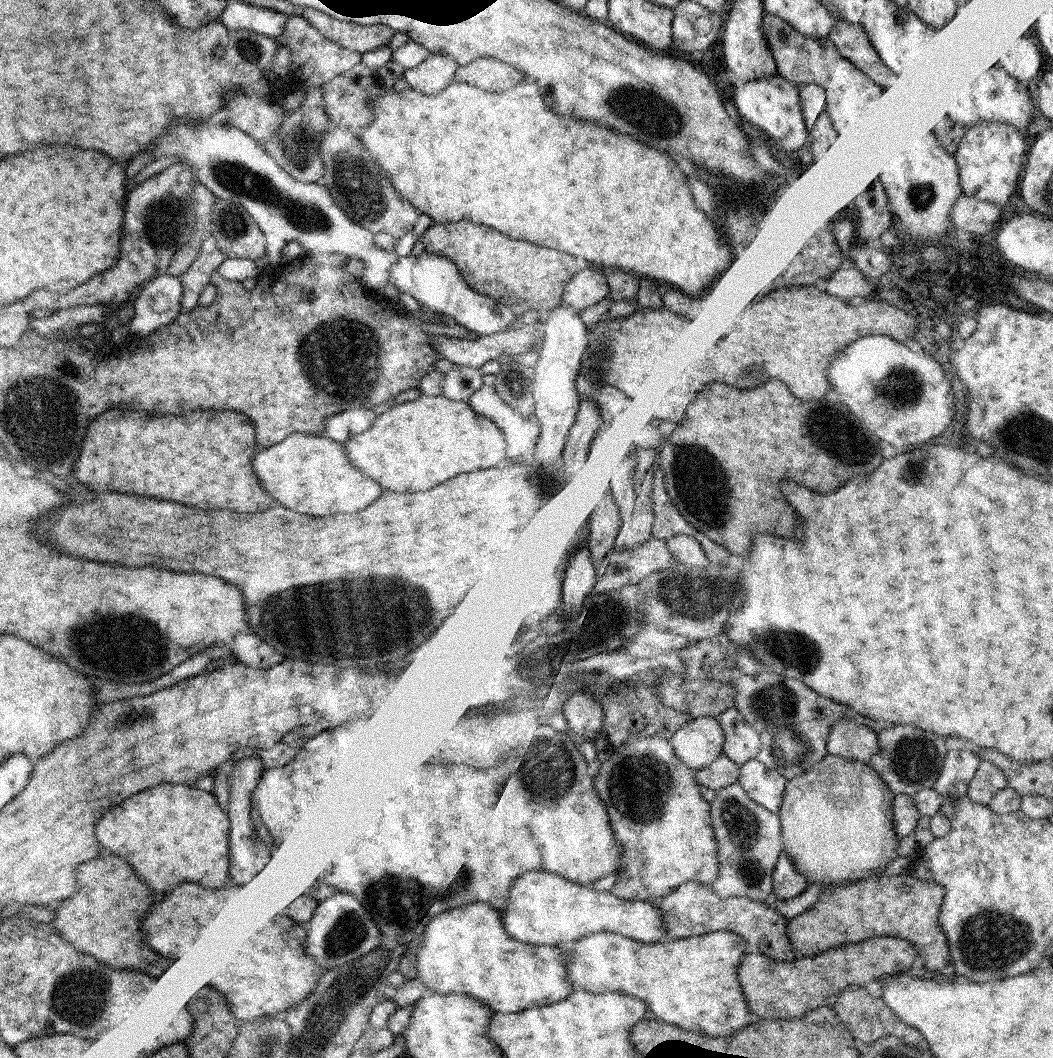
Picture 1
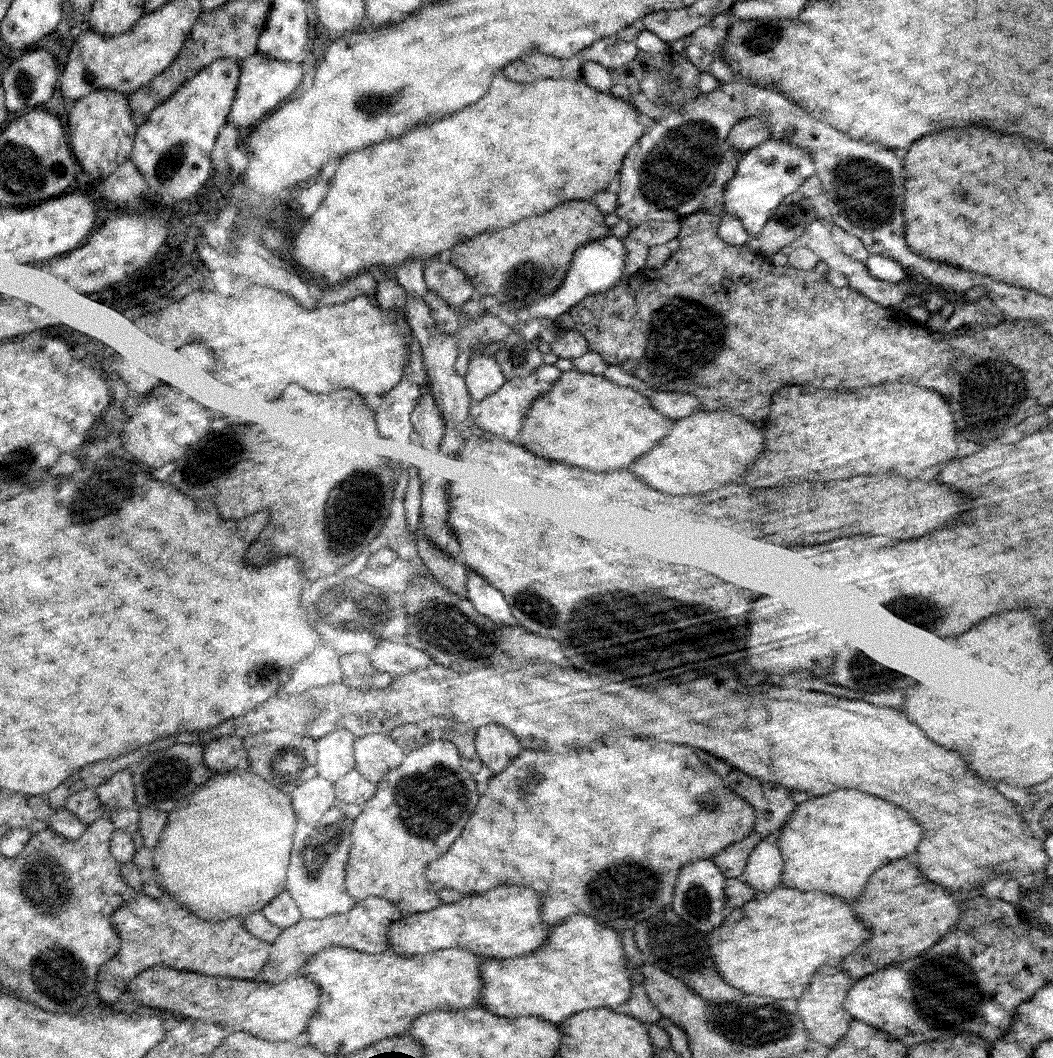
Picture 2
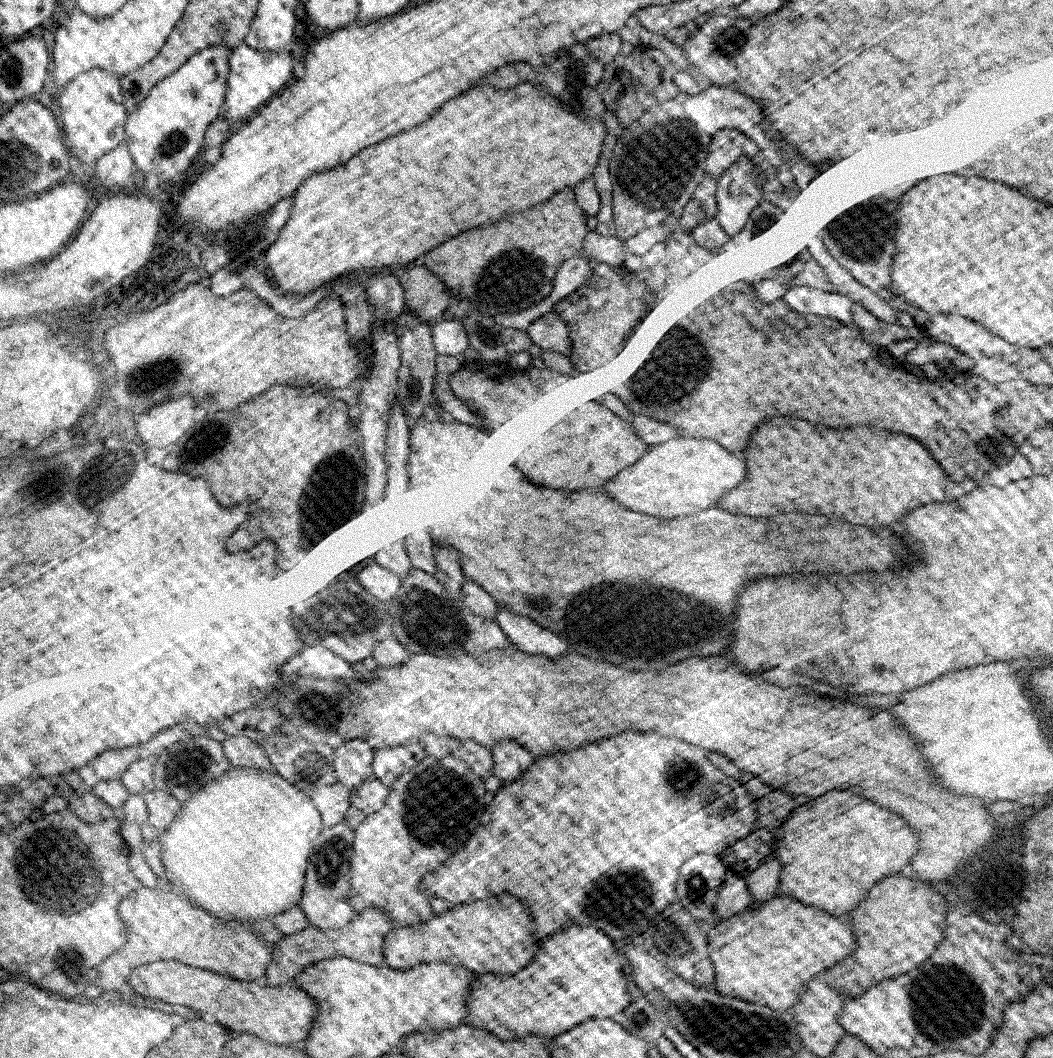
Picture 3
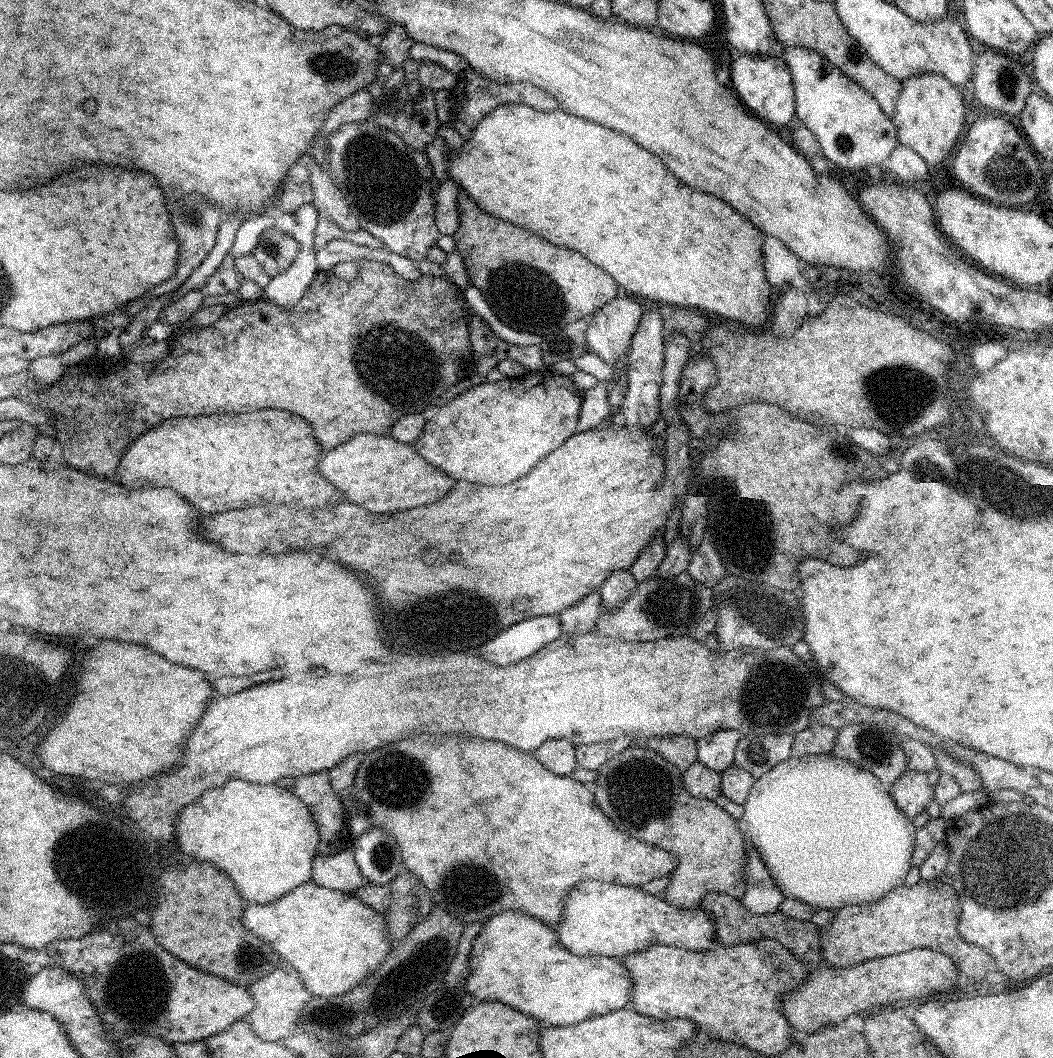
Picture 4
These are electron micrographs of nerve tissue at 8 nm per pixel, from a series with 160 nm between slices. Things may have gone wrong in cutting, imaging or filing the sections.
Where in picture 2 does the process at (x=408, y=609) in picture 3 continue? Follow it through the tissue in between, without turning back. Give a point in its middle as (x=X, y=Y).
(x=450, y=631)

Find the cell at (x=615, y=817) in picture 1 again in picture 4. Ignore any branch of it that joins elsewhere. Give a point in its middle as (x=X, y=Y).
(x=644, y=795)

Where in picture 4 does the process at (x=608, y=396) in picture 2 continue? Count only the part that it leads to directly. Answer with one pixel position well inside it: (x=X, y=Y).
(x=493, y=434)

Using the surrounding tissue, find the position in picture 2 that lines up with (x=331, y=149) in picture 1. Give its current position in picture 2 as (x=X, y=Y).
(x=699, y=136)

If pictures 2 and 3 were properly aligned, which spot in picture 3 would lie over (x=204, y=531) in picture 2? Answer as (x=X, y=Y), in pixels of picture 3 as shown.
(x=204, y=512)

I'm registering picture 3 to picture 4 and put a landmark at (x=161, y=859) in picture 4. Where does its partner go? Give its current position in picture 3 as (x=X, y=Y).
(x=914, y=877)

